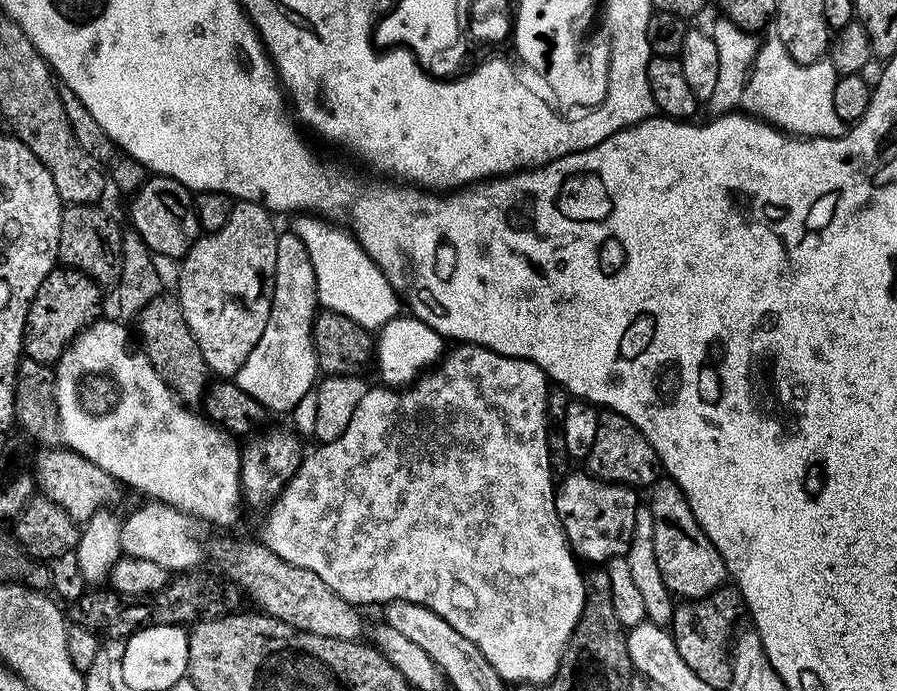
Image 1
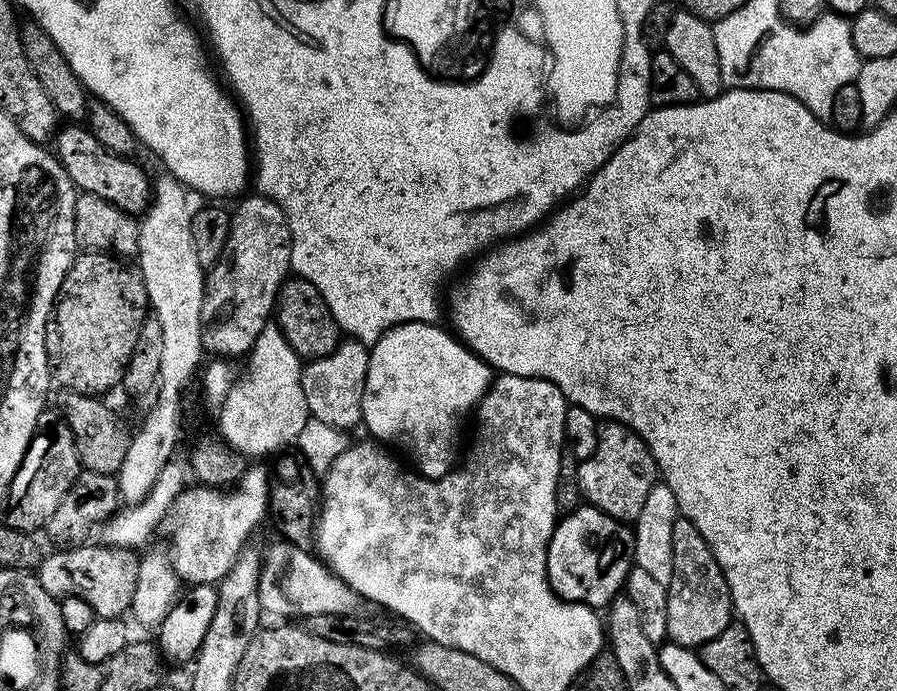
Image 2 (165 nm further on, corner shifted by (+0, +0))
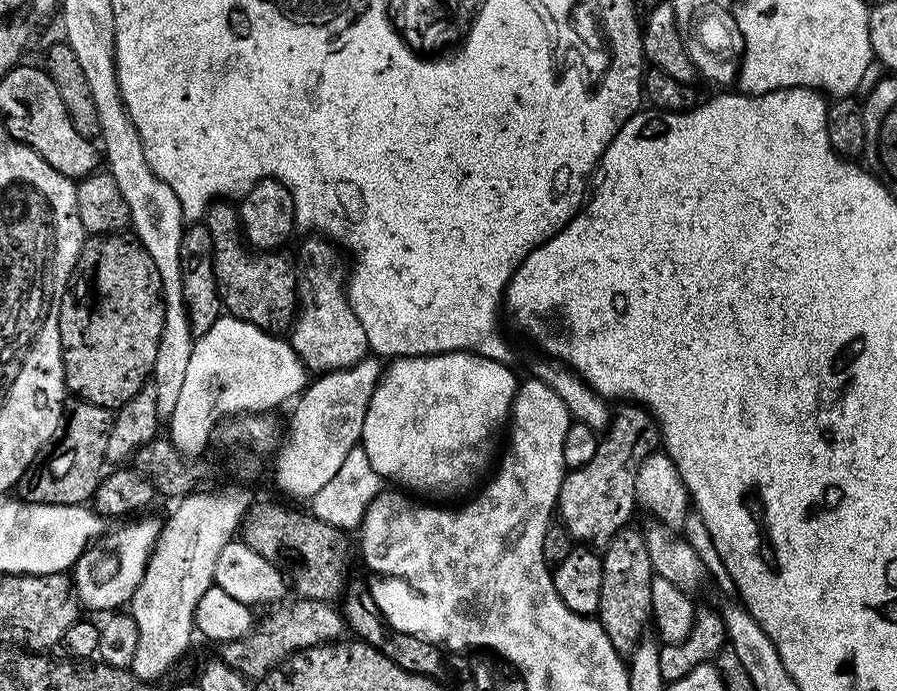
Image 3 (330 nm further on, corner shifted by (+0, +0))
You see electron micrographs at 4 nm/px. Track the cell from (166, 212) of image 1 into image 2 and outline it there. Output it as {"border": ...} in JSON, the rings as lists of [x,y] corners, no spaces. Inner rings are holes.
{"border":[[[72,122],[64,127],[55,133],[54,155],[72,179],[74,187],[80,192],[106,198],[106,202],[118,206],[118,210],[128,212],[131,216],[139,217],[147,212],[149,204],[152,203],[152,184],[150,176],[148,180],[147,174],[135,164],[136,160],[109,152],[106,146],[98,142],[94,132],[79,123]]]}

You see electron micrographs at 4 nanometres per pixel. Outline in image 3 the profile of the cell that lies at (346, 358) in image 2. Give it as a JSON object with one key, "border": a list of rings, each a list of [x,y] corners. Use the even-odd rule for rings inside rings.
{"border":[[[316,234],[307,238],[300,244],[300,257],[294,260],[299,304],[290,343],[309,373],[325,374],[354,366],[369,355],[370,349],[366,330],[362,330],[362,322],[358,322],[358,314],[348,301],[345,257],[333,241]]]}

